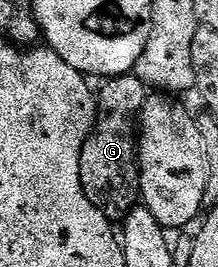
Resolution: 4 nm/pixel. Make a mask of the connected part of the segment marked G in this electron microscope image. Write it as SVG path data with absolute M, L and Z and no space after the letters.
M136 75L111 77L102 85L105 86L102 87L101 93L99 89L96 94L97 123L83 143L83 151L79 159L79 179L90 203L109 221L121 223L131 210L138 208L141 195L141 166L137 159L137 146L139 118L147 96L147 87Z

